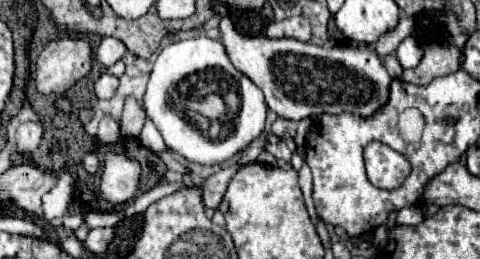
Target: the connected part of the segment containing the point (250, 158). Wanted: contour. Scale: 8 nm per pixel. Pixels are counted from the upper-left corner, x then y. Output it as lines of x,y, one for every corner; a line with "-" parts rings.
258,138
258,139
254,140
243,151
241,158
239,158
239,160
237,160
237,162
239,162
239,164
241,164
241,166
245,166
245,164
248,164
251,162
256,162
257,156
259,156
259,154
261,154
261,152
263,152
263,150
265,150
265,146
267,146
267,143
265,142
265,140
263,140
263,138

